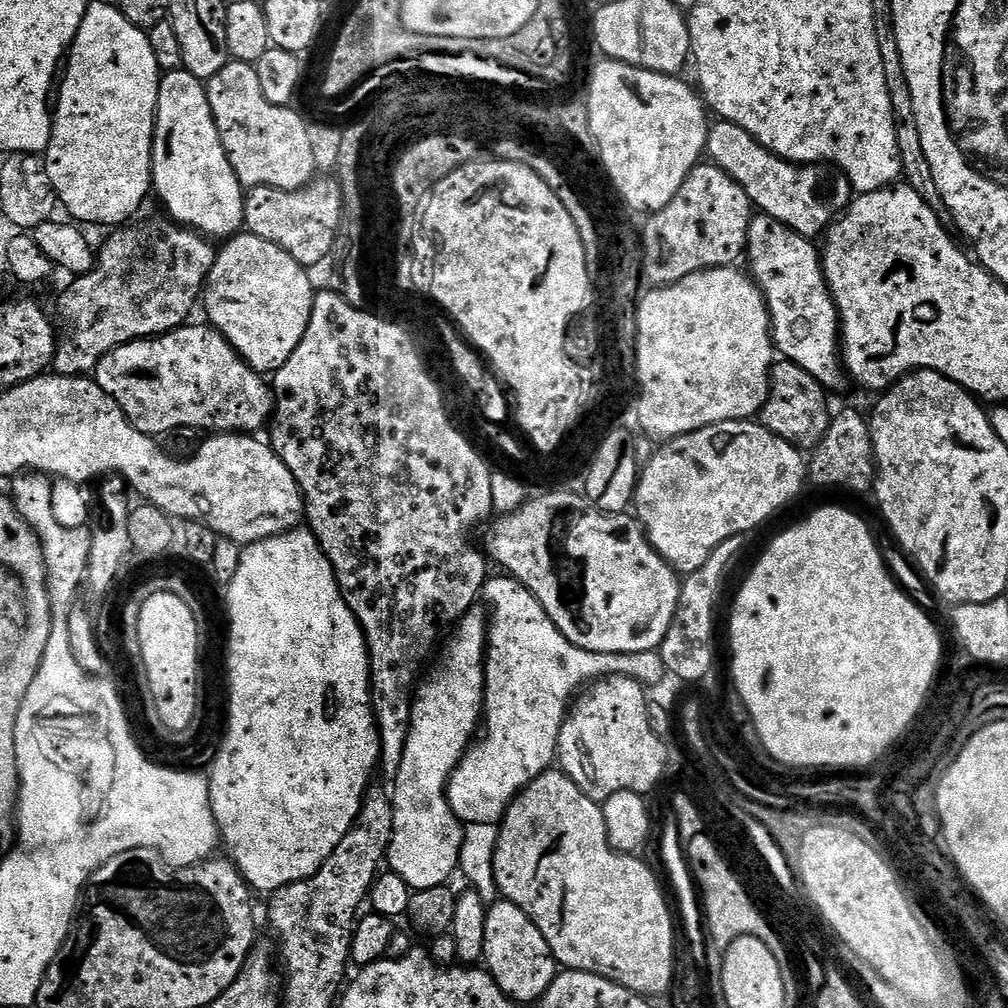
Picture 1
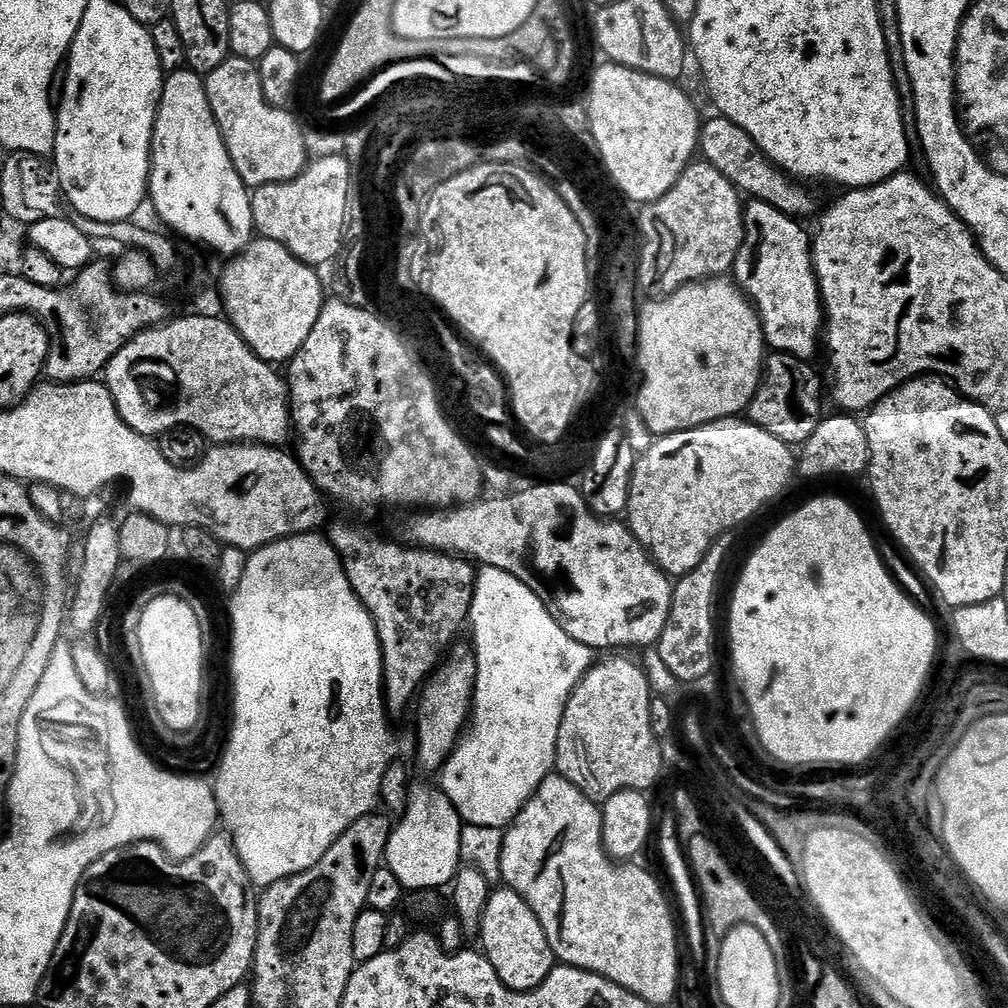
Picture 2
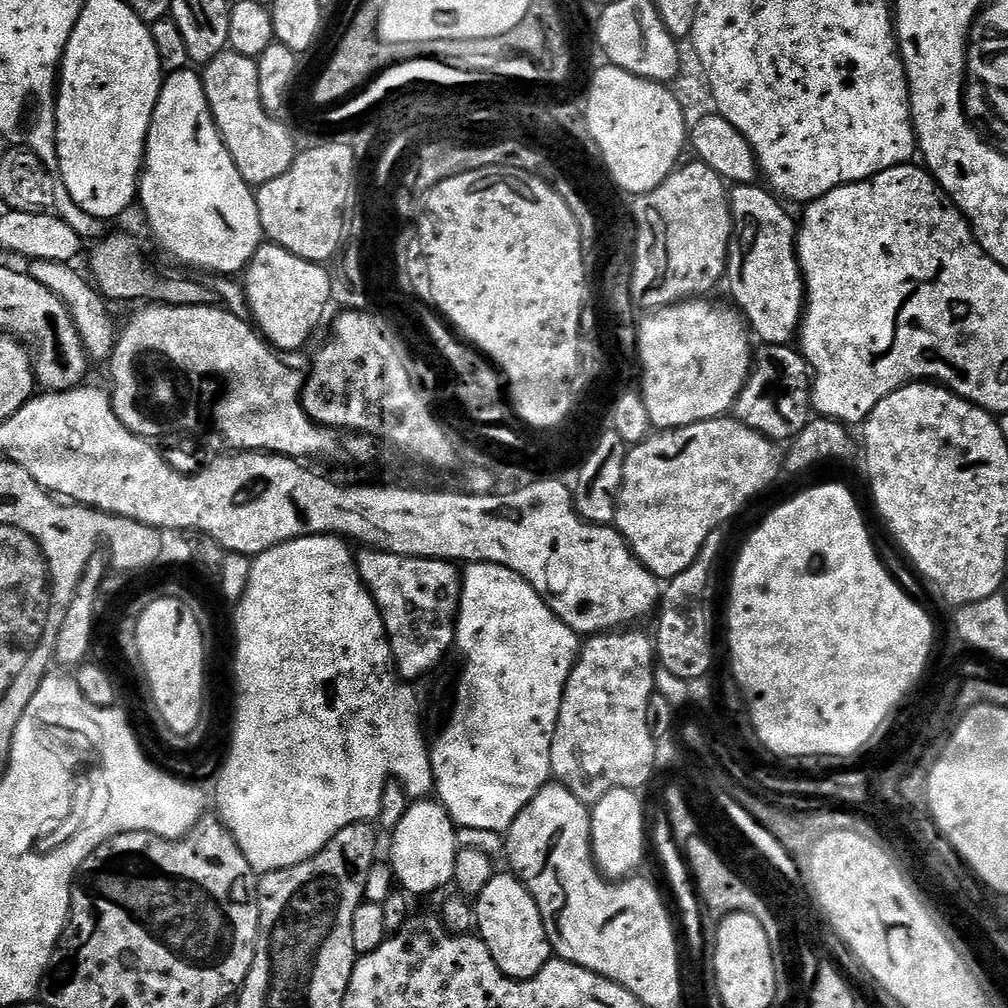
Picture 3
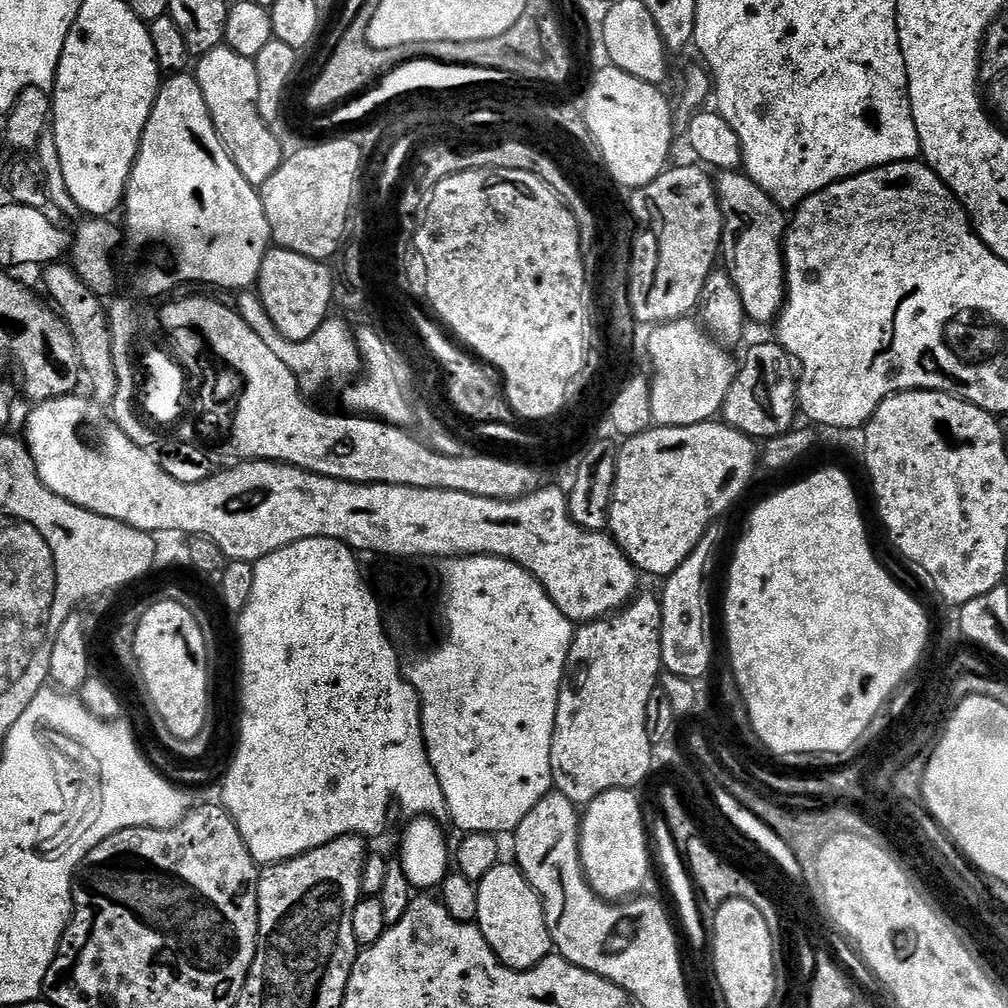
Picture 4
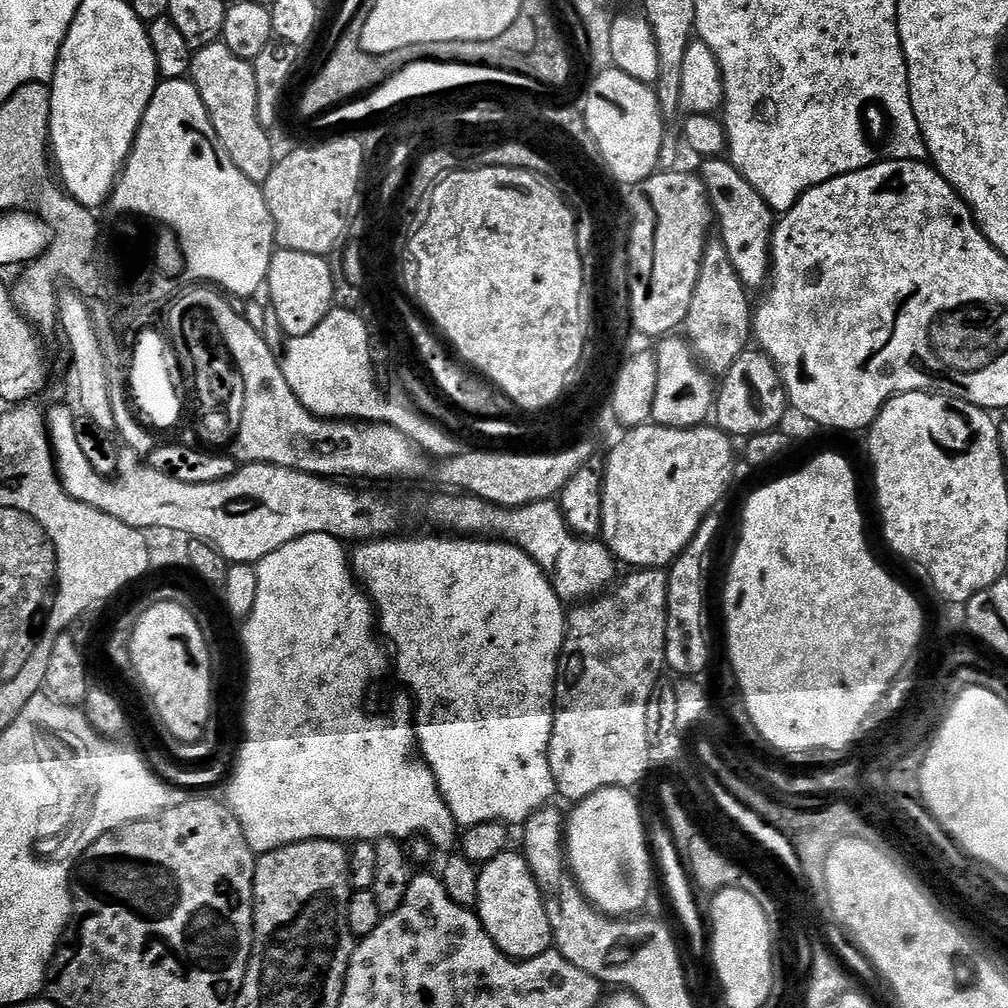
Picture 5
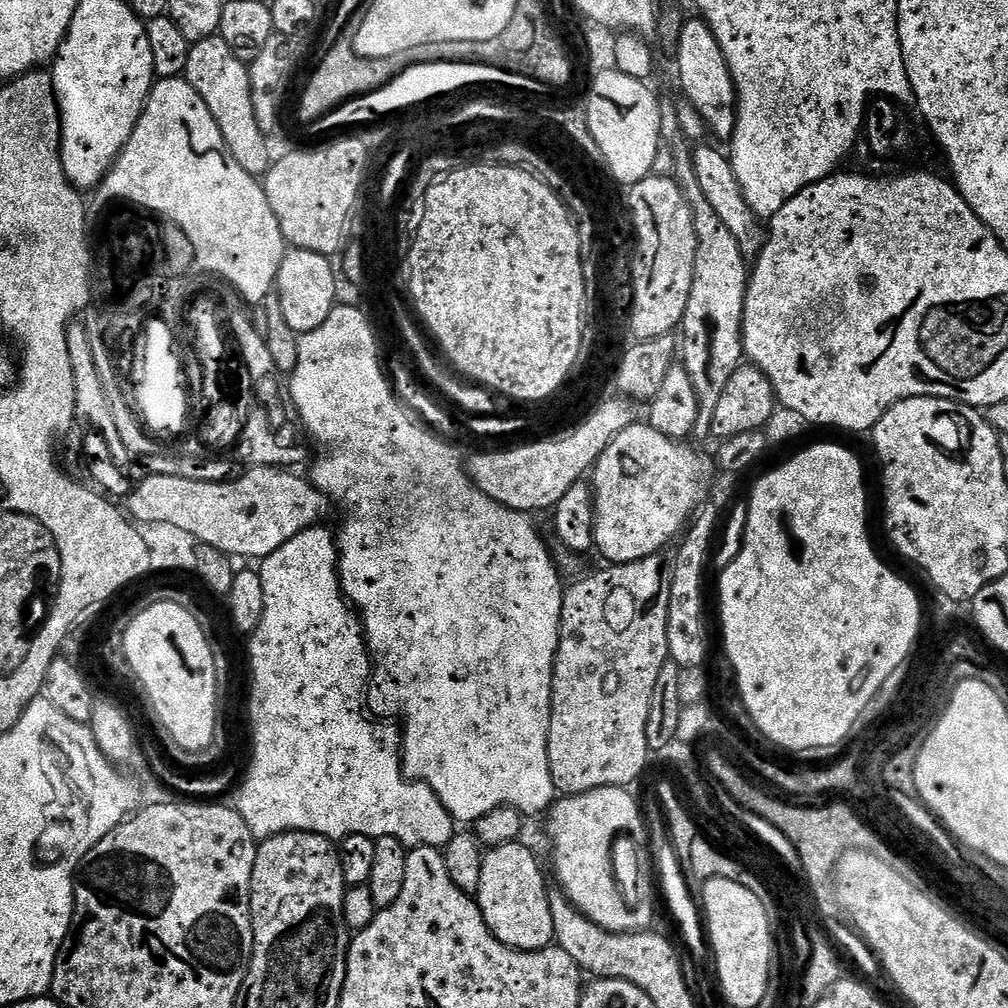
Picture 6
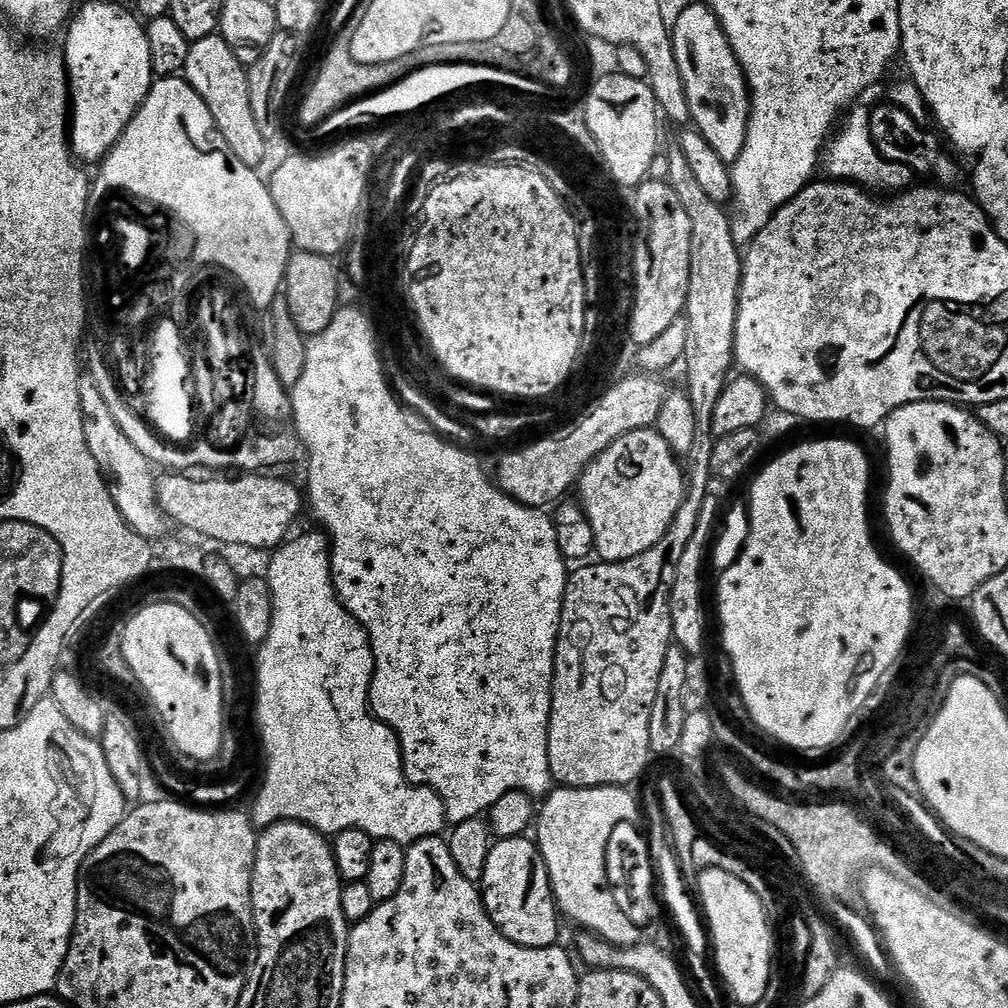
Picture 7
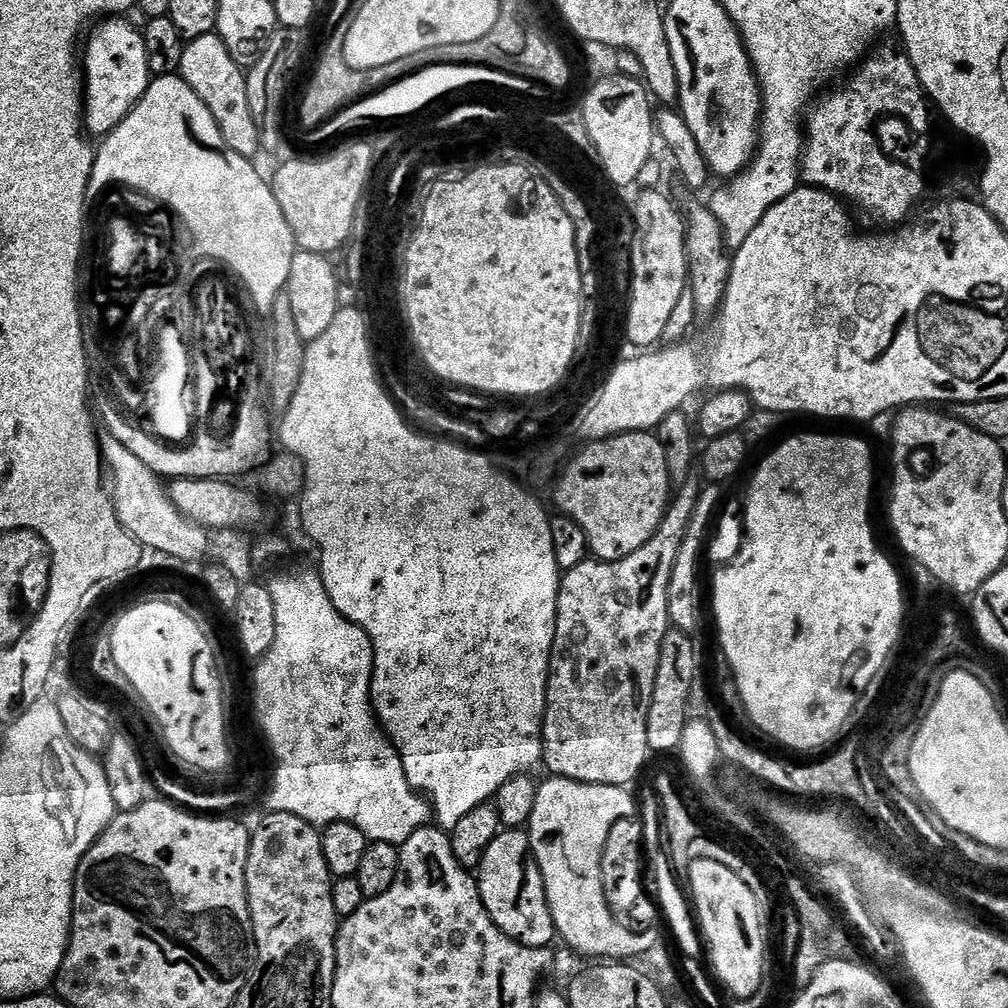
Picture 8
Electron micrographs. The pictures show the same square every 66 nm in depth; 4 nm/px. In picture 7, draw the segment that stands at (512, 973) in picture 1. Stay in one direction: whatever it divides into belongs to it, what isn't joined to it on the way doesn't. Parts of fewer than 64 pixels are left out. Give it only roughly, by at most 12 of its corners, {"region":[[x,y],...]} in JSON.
{"region":[[535,839],[488,851],[484,909],[510,942],[557,943],[562,920]]}

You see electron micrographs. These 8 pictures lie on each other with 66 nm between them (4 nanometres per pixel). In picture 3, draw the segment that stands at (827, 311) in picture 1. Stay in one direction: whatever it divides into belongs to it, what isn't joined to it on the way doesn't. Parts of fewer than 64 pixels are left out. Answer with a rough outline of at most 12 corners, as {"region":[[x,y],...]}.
{"region":[[735,185],[726,285],[764,344],[791,345],[806,303],[797,221]]}

